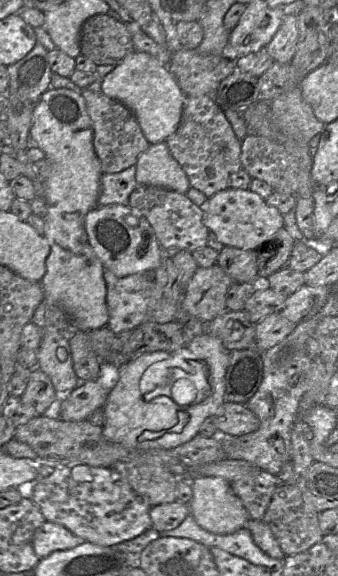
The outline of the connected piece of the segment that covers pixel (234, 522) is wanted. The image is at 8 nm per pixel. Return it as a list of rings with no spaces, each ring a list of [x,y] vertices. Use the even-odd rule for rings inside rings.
[[[196,476],[193,480],[193,497],[188,504],[197,524],[214,534],[231,534],[246,527],[250,517],[230,482],[216,476]]]

